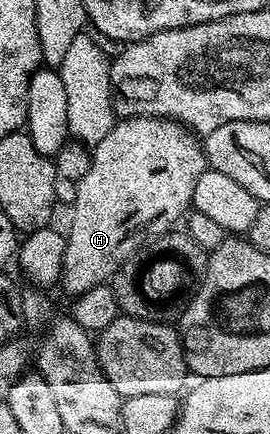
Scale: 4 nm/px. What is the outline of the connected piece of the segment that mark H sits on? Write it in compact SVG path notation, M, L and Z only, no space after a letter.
M124 118L115 121L112 132L108 132L108 136L104 136L104 140L100 140L100 144L93 147L90 156L90 167L88 168L88 176L84 176L84 180L80 180L74 194L74 219L70 222L70 230L68 229L68 241L64 248L64 264L62 265L62 276L60 286L70 293L70 296L77 296L88 292L88 288L100 286L109 283L113 279L114 273L117 272L126 261L135 257L134 249L145 247L151 240L167 233L171 229L170 226L174 221L181 219L183 215L191 209L194 193L196 192L196 180L200 180L200 176L208 169L206 160L206 152L203 143L191 131L187 130L181 122L173 121L169 118Z

